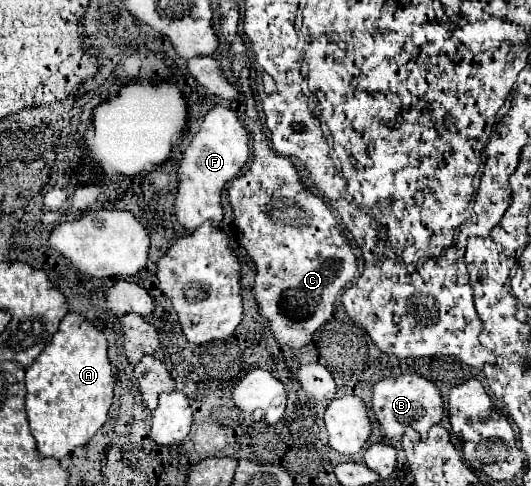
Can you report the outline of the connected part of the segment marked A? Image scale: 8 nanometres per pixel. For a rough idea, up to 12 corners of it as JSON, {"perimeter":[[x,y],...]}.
{"perimeter":[[67,313],[27,369],[43,457],[107,421],[115,389],[101,329]]}

